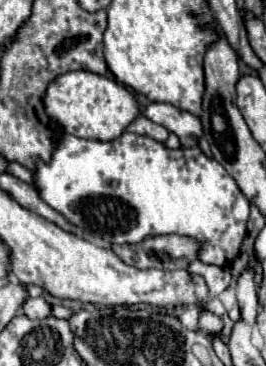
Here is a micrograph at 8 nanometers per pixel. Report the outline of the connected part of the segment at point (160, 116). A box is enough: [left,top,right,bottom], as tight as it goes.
[141,102,203,146]

